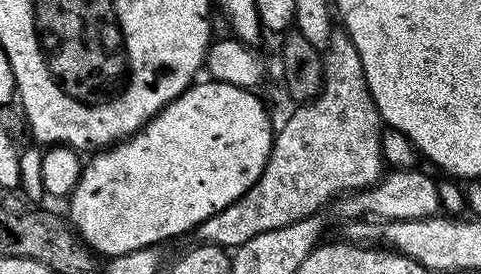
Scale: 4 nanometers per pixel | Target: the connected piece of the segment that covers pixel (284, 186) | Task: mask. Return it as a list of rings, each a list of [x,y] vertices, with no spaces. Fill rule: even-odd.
[[[333,27],[330,38],[321,53],[322,84],[318,93],[309,101],[298,104],[294,113],[276,130],[273,149],[259,179],[235,203],[223,207],[215,215],[197,226],[196,240],[206,245],[220,245],[226,251],[234,251],[241,245],[267,231],[287,227],[321,211],[334,199],[350,191],[376,185],[383,176],[381,134],[383,122],[375,107],[375,99],[367,87],[367,75],[363,71],[363,59],[355,51],[355,43],[344,28]]]

